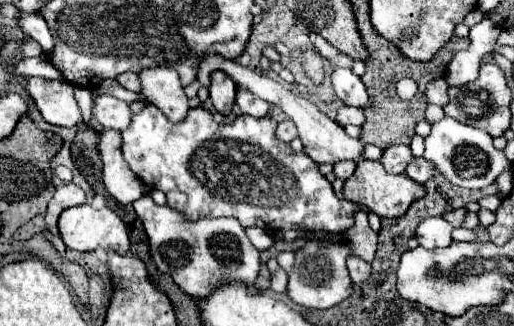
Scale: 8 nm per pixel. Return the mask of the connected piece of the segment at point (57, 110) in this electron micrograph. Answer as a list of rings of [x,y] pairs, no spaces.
[[[29,77],[25,83],[27,91],[35,99],[43,119],[61,127],[87,127],[81,109],[73,95],[73,85],[63,81],[47,81],[41,77]]]

